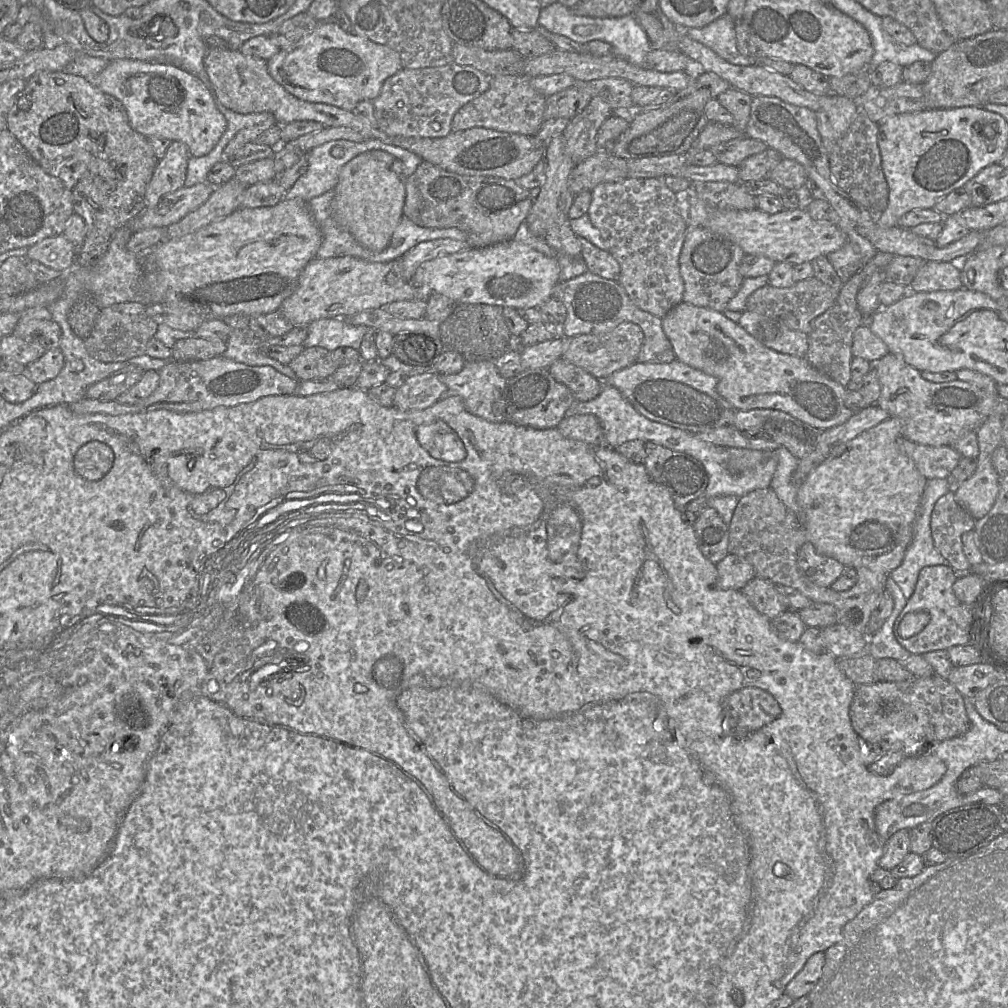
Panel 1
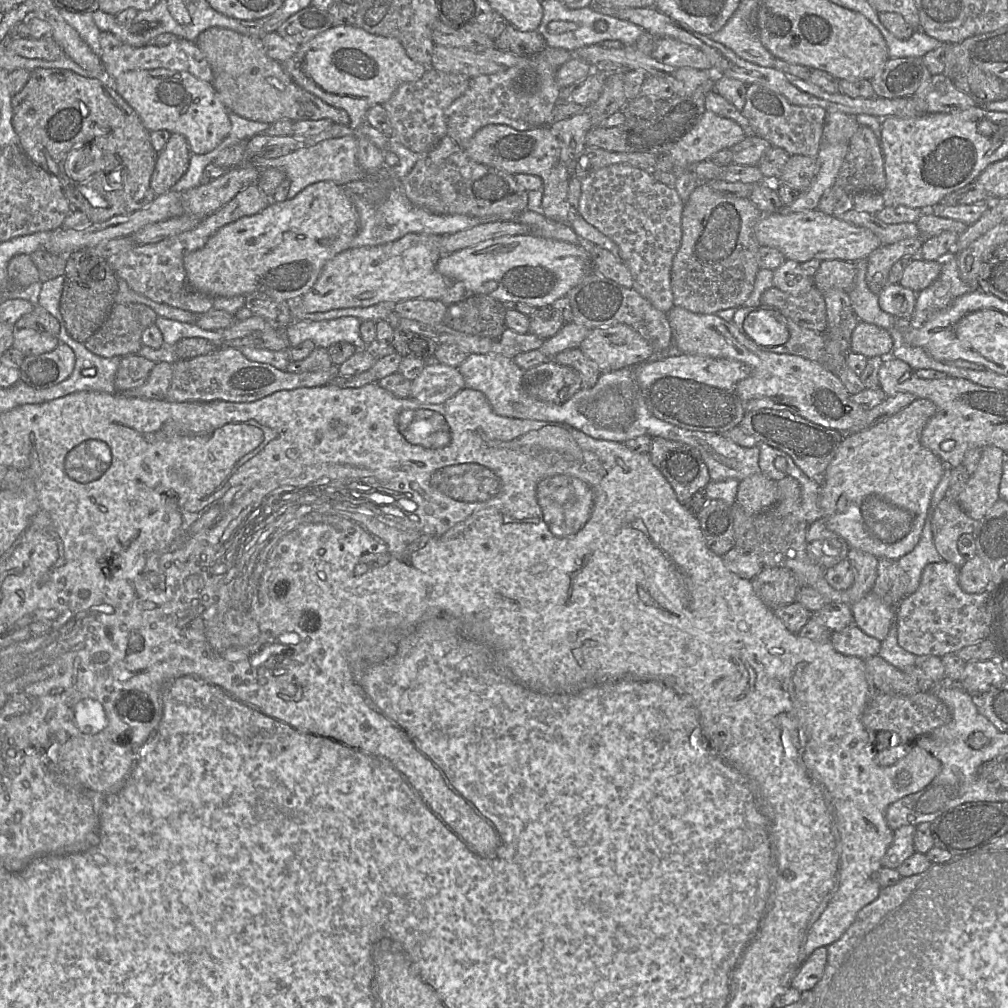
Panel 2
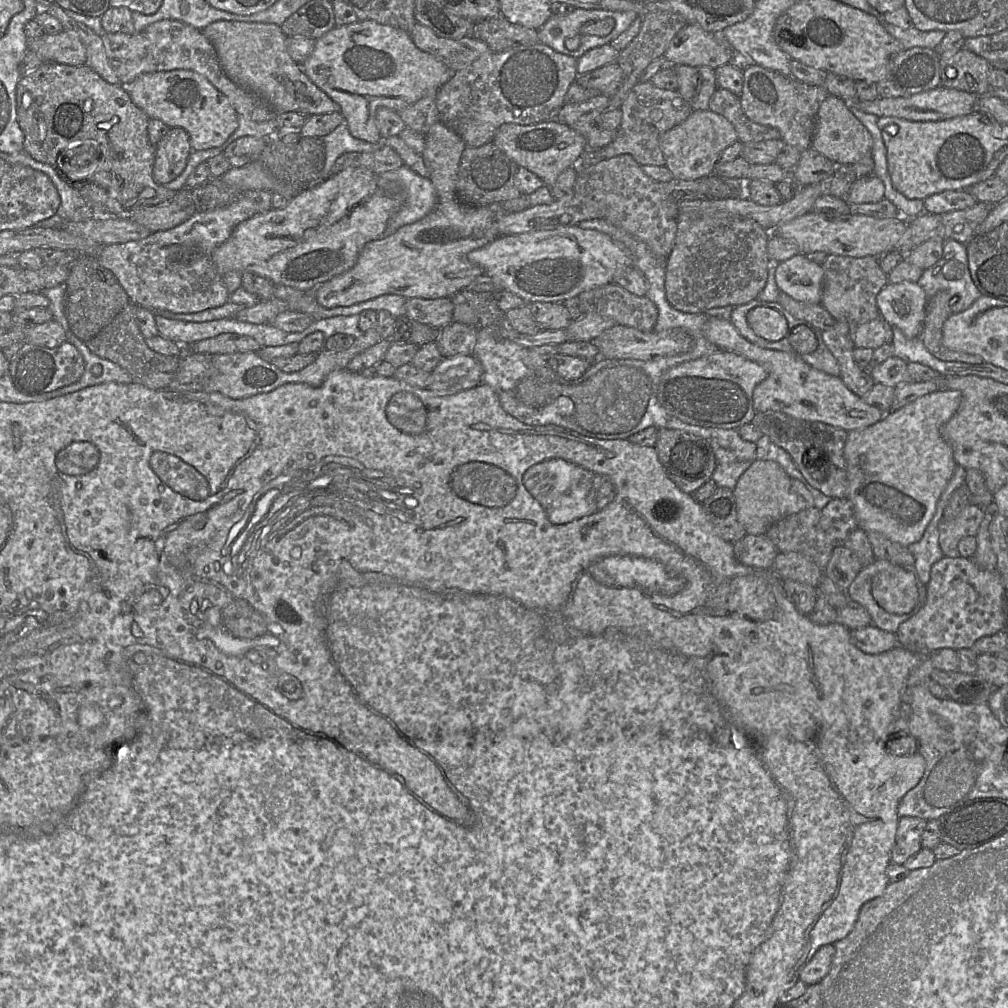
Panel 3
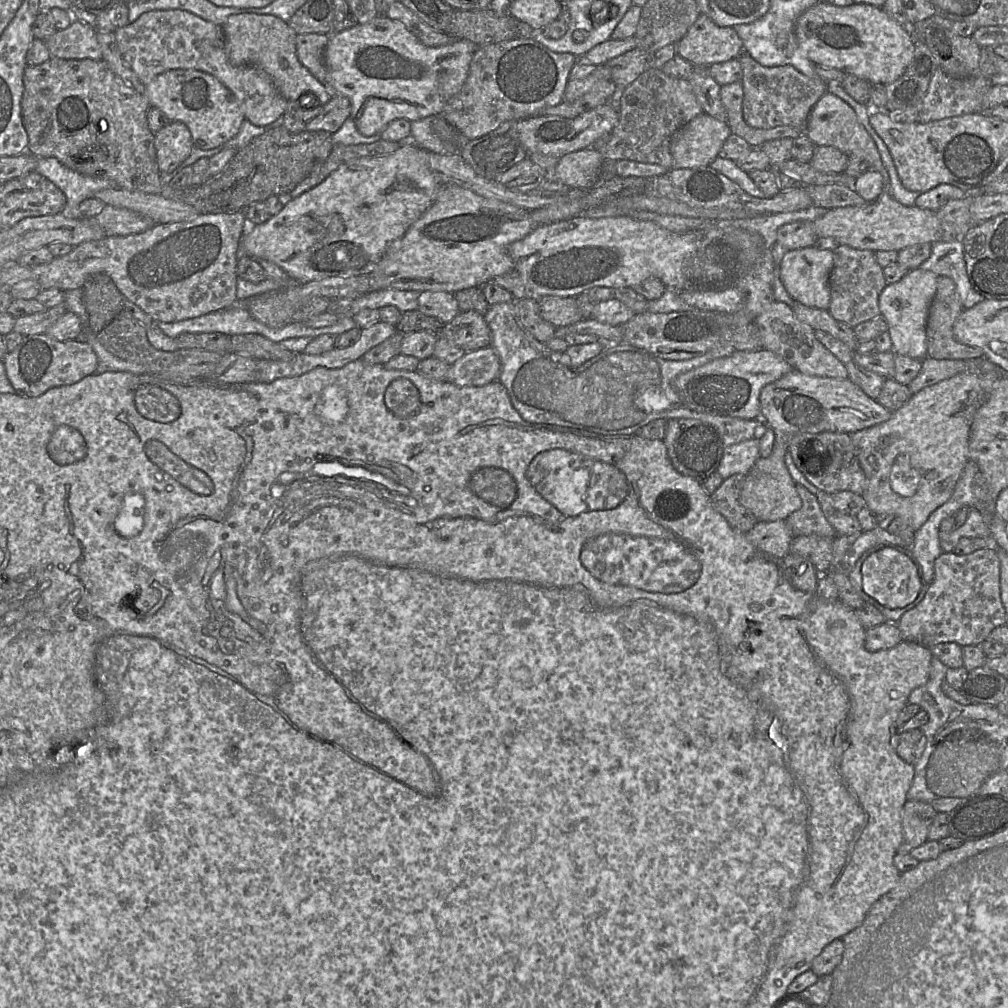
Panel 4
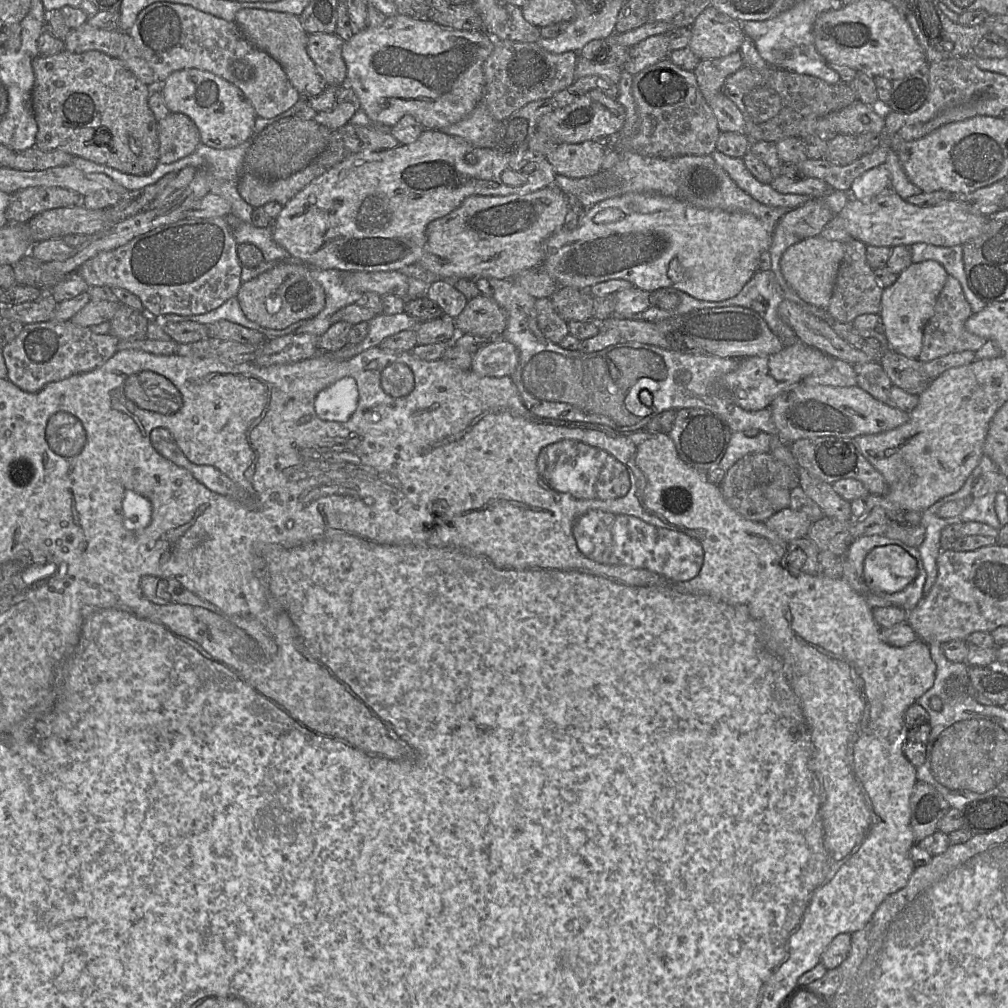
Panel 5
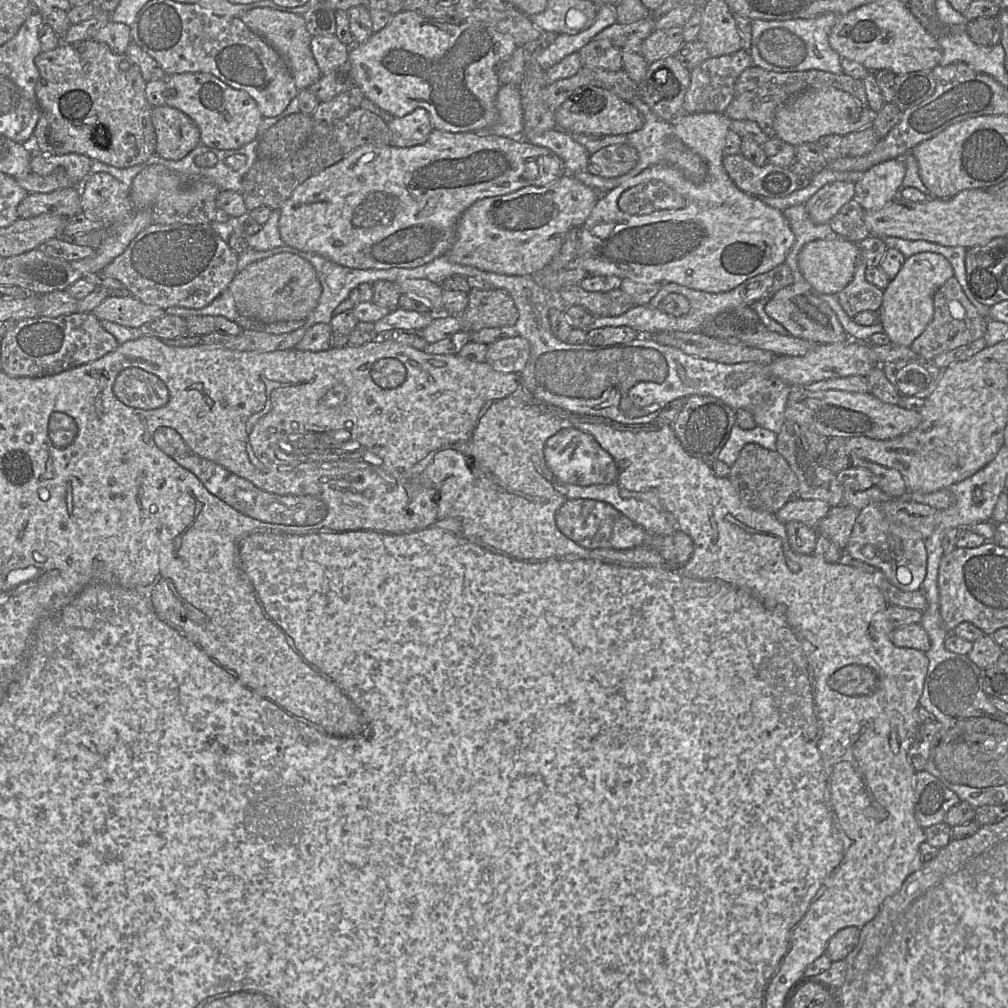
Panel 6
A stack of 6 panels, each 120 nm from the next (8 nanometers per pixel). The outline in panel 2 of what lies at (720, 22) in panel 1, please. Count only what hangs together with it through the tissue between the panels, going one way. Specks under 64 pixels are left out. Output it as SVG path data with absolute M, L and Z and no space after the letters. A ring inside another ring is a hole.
M735 12L719 31L708 36L748 62L762 67L774 66L776 58L761 43L757 23L751 31L750 20L746 20L738 12Z

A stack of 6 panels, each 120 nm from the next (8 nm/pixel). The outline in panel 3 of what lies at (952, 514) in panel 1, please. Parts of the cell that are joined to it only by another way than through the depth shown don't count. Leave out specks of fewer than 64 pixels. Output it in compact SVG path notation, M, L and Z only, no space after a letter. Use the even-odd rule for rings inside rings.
M974 504L965 507L954 519L941 518L938 541L943 555L959 557L958 542L966 536L976 536L983 518L984 510Z

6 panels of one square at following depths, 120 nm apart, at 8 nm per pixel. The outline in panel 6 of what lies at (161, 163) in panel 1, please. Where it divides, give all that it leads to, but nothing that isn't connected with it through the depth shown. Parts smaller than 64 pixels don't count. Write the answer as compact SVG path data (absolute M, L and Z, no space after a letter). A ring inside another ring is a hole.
M167 104L152 108L152 121L157 142L156 153L167 160L180 160L201 143L200 129L195 121L181 110Z

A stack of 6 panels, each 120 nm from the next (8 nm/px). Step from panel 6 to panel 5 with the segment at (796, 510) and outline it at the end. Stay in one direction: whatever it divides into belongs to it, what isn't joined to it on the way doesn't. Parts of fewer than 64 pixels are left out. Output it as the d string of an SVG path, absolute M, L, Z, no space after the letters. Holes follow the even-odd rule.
M784 508L765 520L764 524L785 542L806 536L812 521L803 513Z

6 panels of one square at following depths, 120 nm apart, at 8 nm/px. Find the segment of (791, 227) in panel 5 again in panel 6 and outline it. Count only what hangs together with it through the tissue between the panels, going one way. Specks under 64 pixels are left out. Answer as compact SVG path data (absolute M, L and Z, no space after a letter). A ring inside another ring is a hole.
M836 181L819 189L806 203L806 210L815 224L829 223L842 206L855 195L855 183Z

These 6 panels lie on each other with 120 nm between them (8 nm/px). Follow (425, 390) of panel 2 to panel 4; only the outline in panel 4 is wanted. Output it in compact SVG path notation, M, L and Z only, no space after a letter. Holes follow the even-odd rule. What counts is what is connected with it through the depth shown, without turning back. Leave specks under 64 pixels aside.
M487 346L467 352L451 364L445 381L456 386L482 386L497 380L500 371L498 354Z

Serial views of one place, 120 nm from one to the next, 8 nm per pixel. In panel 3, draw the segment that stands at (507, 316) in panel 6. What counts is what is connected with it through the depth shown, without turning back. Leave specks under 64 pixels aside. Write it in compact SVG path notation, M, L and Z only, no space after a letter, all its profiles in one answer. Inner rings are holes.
M453 321L441 329L437 346L443 358L471 355L477 338L478 329L459 321Z

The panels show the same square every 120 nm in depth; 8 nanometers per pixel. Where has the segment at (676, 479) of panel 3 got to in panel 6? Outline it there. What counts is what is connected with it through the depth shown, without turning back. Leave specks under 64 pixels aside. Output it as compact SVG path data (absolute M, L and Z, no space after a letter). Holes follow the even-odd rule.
M691 395L674 422L672 429L683 449L691 456L711 465L727 442L736 423L736 411L718 398L707 395Z

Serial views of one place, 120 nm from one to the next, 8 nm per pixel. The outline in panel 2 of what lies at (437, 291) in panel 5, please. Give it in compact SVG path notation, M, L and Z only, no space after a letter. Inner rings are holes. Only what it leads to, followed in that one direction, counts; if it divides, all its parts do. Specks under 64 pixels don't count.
M411 299L394 304L393 313L425 324L440 324L444 321L447 308L441 300Z

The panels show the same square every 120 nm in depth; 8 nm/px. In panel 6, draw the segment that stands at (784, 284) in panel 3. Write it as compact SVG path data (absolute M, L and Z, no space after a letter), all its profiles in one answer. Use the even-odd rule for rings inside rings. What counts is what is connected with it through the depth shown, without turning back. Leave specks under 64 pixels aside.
M845 239L809 242L798 255L798 265L803 277L818 294L838 294L853 278L859 260L858 245Z

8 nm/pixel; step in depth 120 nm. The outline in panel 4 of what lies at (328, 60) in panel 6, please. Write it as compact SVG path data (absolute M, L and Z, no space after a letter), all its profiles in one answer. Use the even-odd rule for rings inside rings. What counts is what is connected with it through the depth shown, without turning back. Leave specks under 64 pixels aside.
M317 33L301 34L296 38L298 60L325 86L327 69L323 56L329 38L330 35Z

